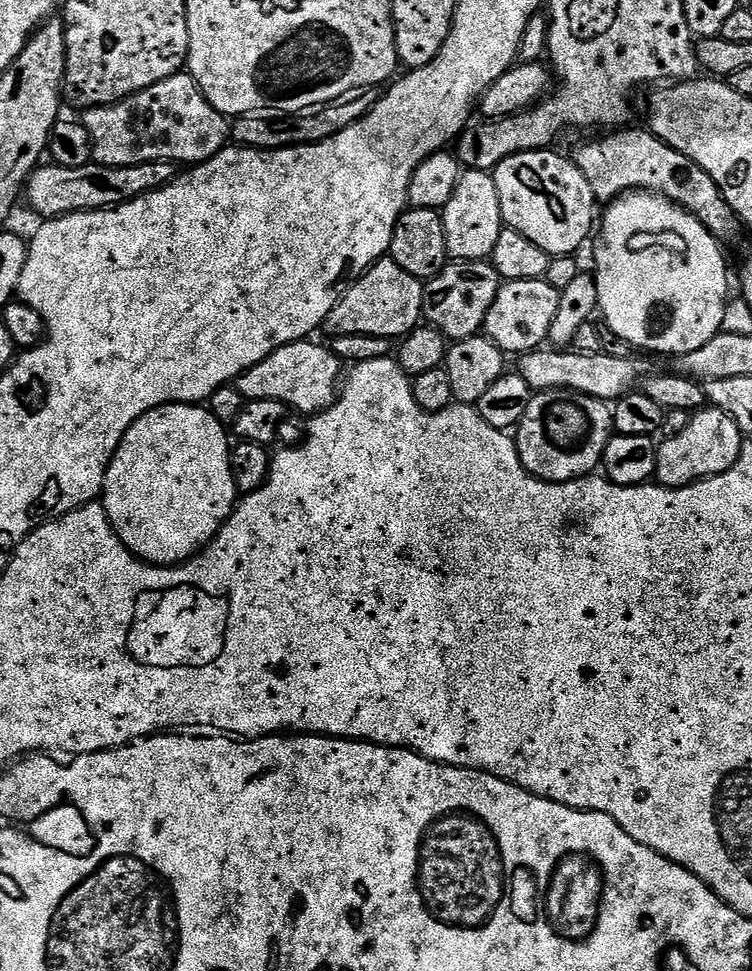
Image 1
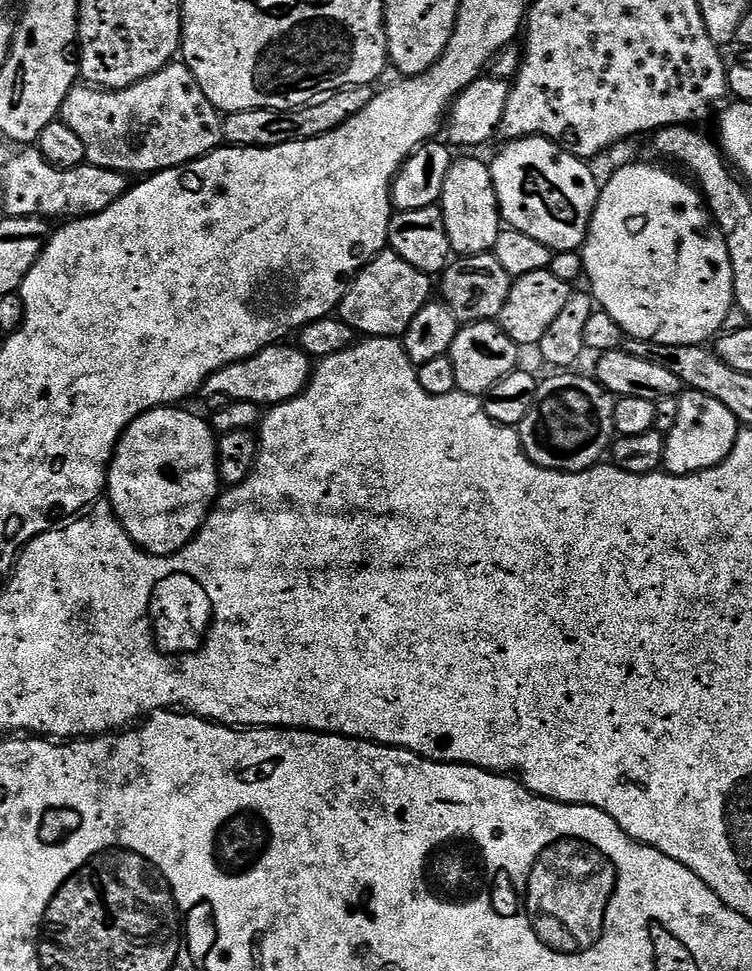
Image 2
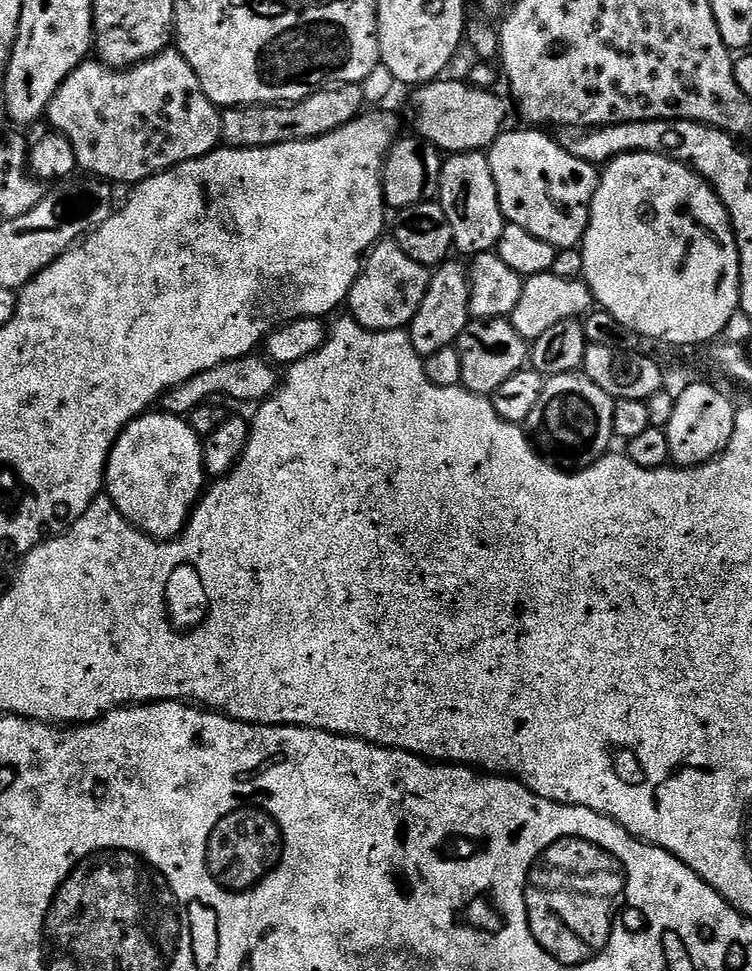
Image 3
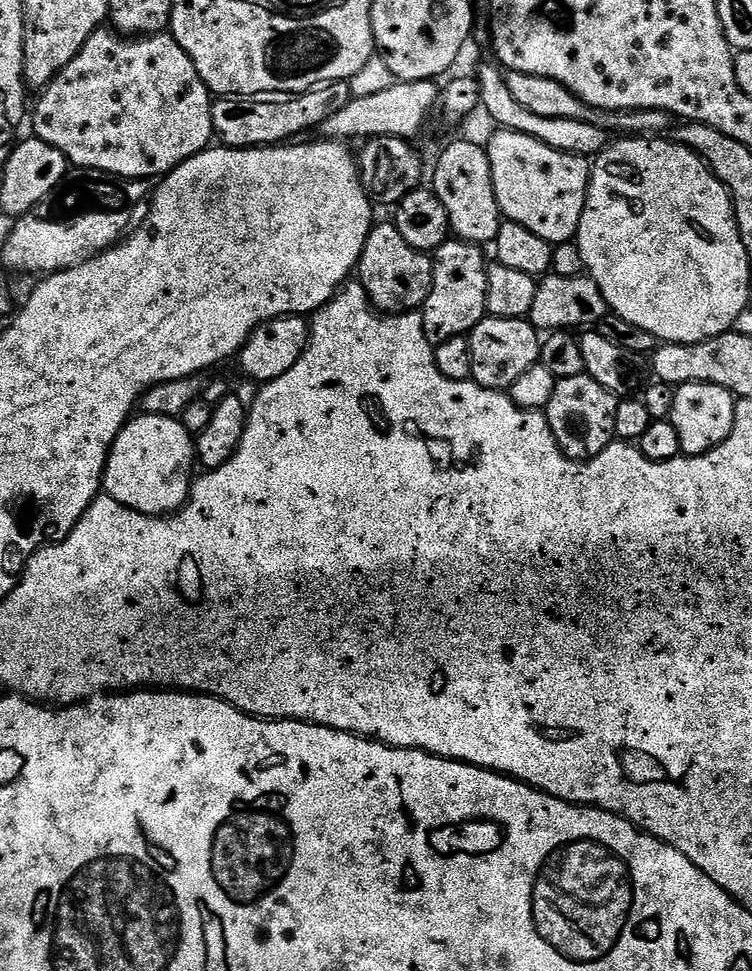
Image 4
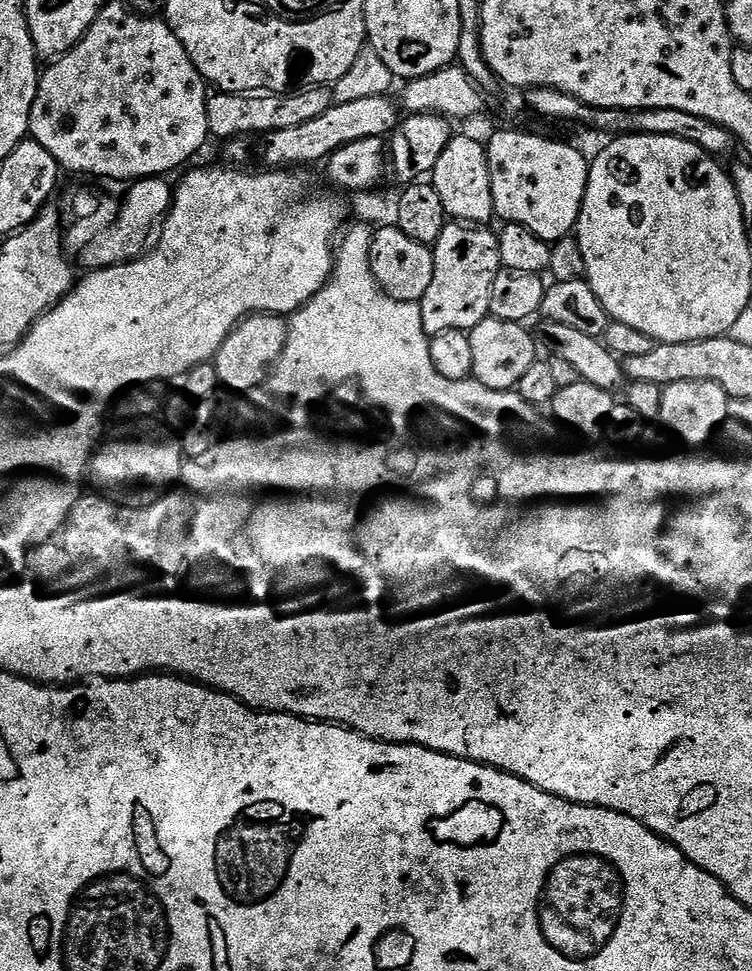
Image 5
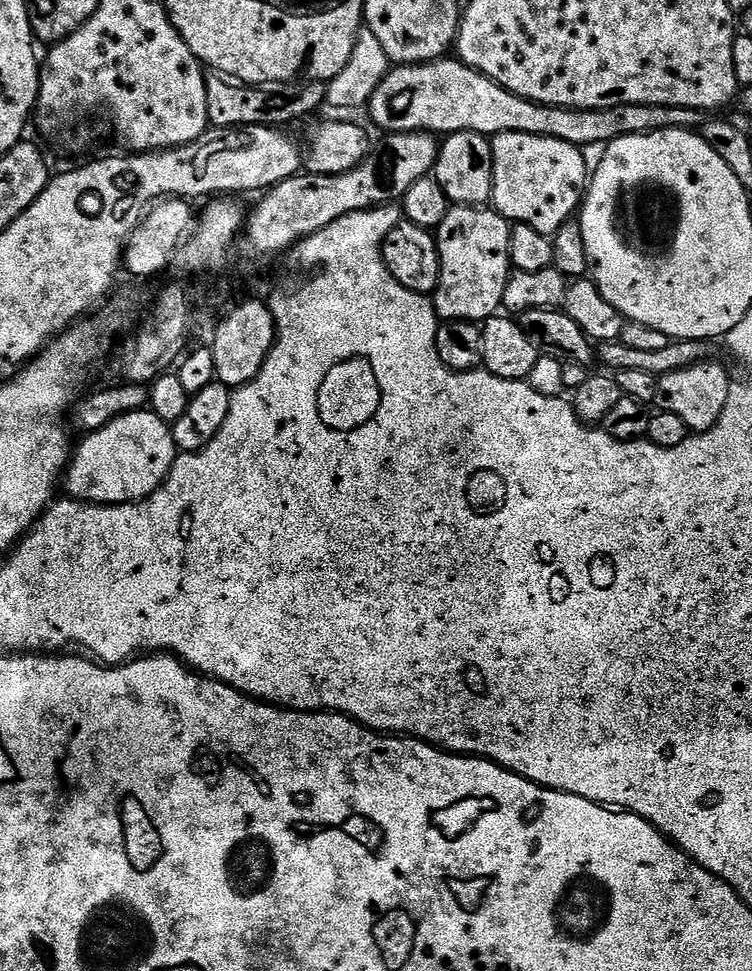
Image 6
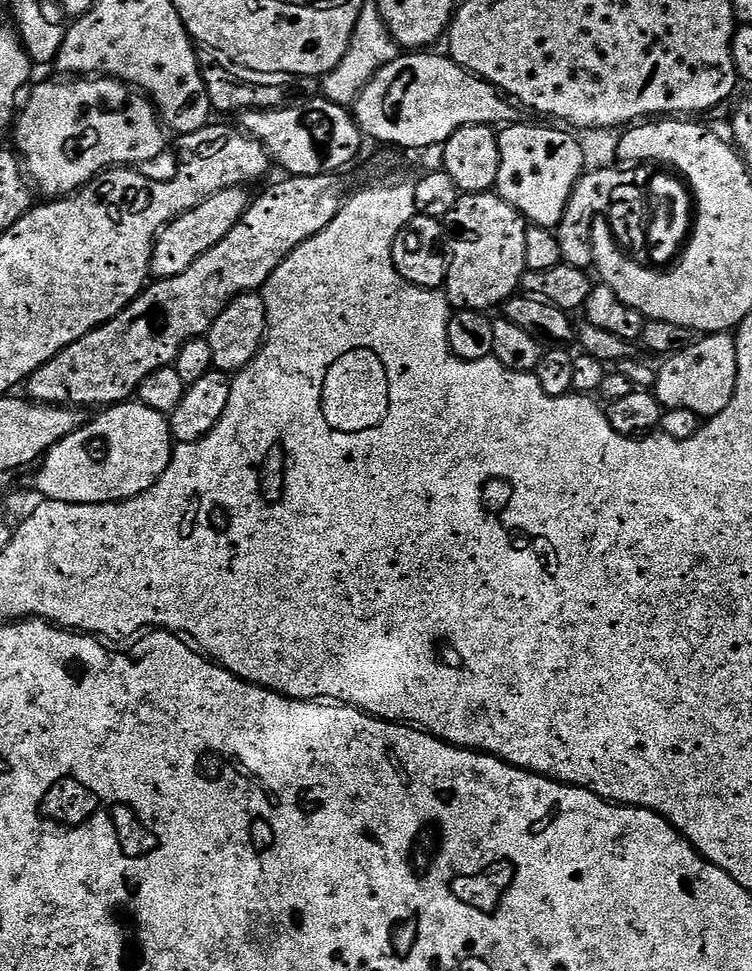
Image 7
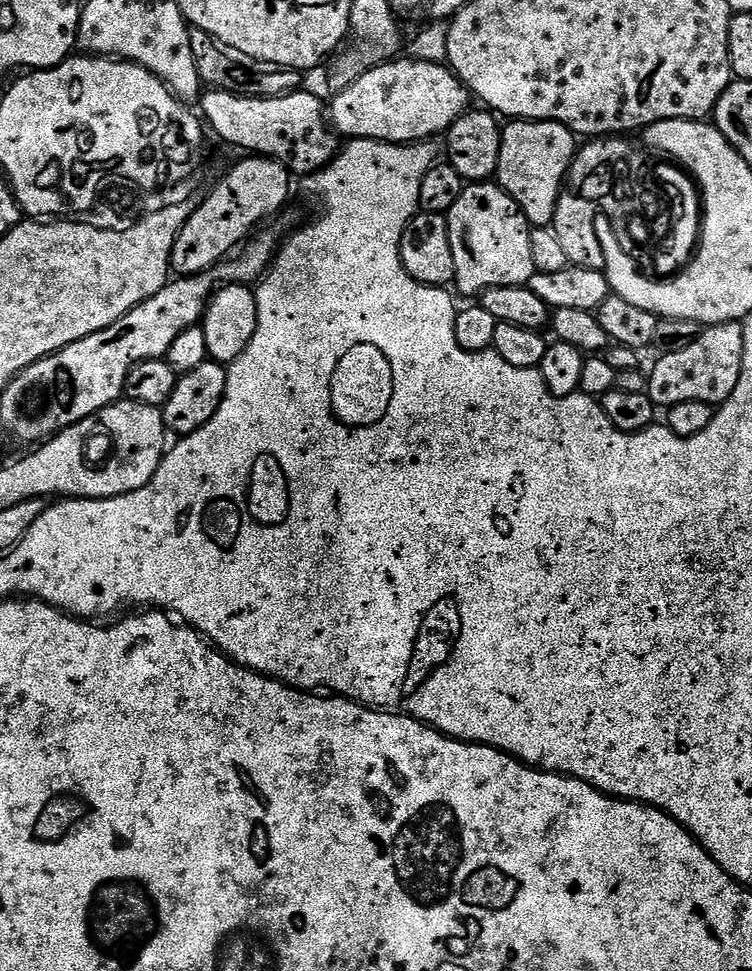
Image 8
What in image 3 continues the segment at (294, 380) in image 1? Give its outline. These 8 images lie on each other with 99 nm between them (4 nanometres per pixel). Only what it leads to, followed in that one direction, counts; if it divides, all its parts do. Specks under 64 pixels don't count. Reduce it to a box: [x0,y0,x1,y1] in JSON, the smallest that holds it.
[162,354,277,418]

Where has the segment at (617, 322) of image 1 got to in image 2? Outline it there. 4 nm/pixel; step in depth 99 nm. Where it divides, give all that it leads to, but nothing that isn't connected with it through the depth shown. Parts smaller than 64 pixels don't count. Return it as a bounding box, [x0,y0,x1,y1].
[582,164,736,346]

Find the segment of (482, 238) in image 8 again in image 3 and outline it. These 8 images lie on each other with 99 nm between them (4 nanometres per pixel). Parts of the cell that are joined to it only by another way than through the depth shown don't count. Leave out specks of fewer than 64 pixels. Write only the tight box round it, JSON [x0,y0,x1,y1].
[406,258,470,357]

